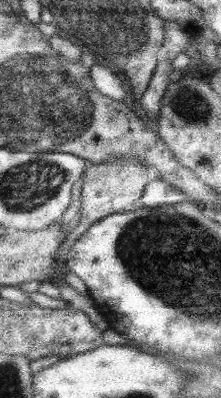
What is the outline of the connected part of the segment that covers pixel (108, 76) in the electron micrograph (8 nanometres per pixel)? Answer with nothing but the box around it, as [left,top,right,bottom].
[89,64,134,106]

